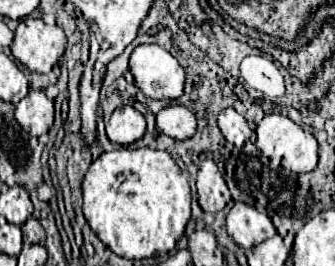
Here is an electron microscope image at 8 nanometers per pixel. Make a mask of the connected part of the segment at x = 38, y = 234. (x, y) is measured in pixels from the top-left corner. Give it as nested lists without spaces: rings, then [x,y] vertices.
[[[30,218],[26,220],[26,224],[22,224],[22,234],[24,234],[24,240],[44,240],[44,228],[40,226],[40,222],[36,218]]]

